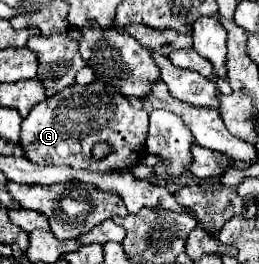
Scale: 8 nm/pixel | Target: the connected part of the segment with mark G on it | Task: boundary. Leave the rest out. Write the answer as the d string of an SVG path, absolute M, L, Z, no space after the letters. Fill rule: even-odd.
M74 83L68 89L62 89L60 93L34 105L34 109L22 121L20 145L24 157L38 165L70 165L74 169L108 173L136 165L144 155L146 135L148 113L140 103L124 97L114 89L108 89L102 83ZM96 143L110 145L110 153L104 159L92 157Z

